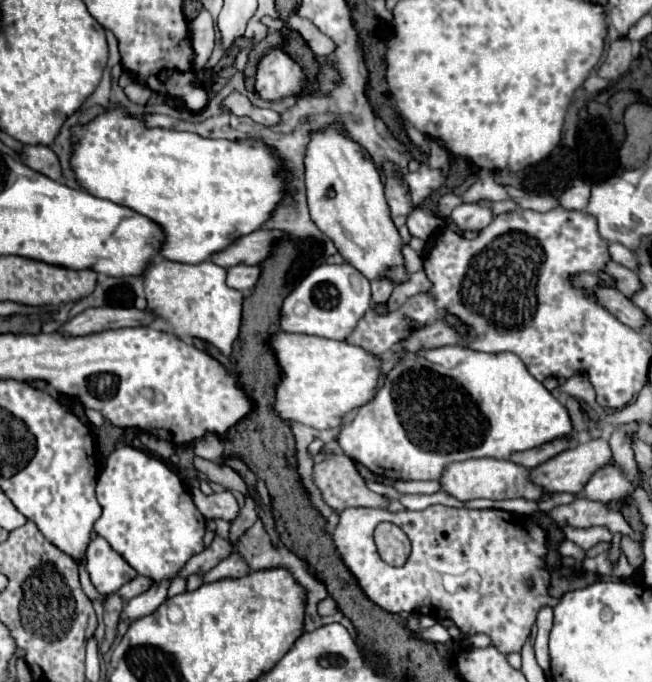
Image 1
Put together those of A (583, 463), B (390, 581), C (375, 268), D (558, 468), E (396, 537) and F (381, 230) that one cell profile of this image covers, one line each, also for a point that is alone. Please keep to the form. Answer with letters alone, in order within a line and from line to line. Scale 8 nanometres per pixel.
A D
B
C F
E

